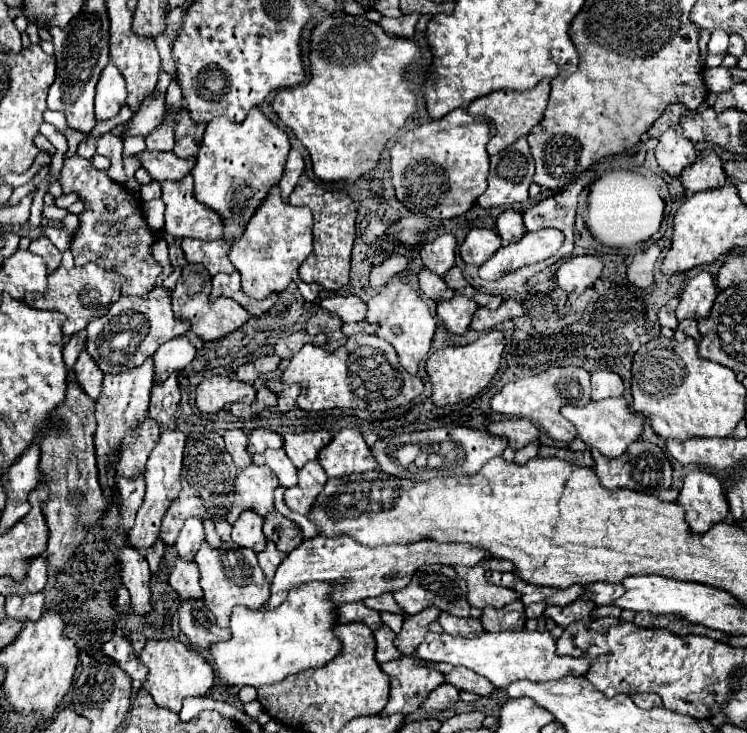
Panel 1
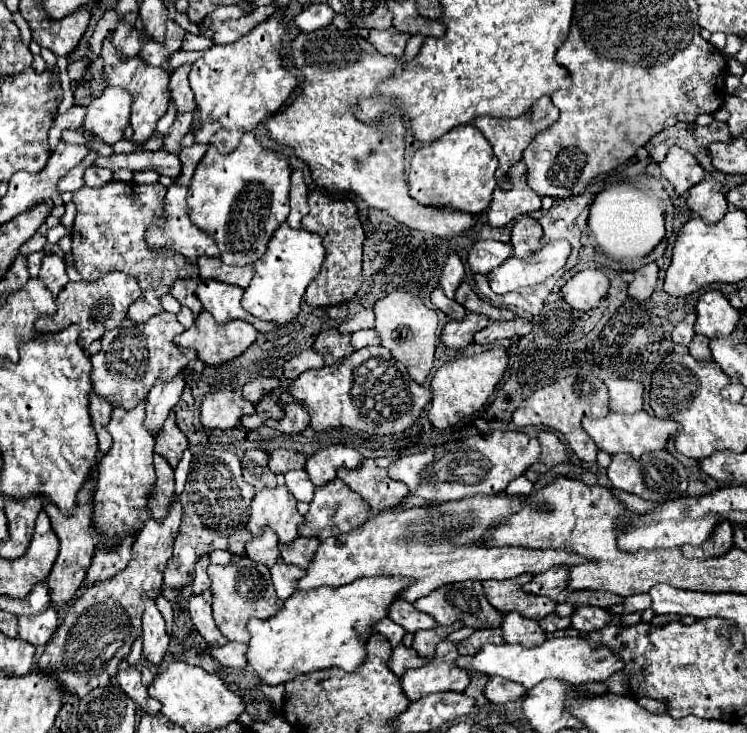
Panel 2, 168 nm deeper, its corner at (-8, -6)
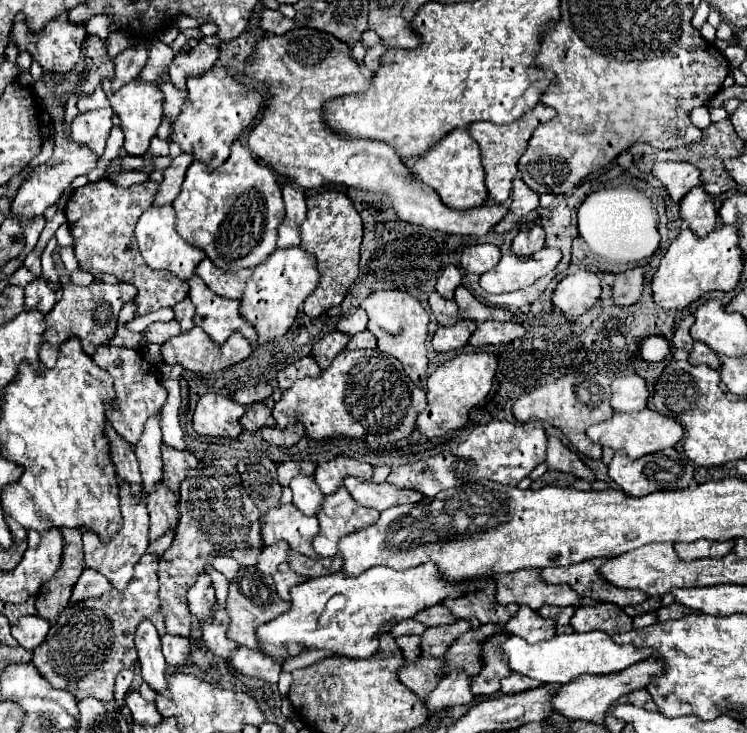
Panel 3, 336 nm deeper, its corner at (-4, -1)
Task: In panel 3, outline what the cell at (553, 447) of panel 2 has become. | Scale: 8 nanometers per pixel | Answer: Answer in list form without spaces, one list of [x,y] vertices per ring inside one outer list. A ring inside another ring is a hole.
[[[556,436],[548,438],[548,458],[546,458],[546,464],[548,464],[550,470],[568,472],[568,474],[574,474],[576,478],[582,478],[582,480],[590,480],[590,482],[598,480],[594,476],[594,472],[586,464],[582,464],[578,454],[568,450]]]

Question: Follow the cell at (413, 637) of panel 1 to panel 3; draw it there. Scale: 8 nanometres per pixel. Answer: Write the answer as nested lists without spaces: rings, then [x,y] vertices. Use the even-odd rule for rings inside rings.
[[[458,620],[450,626],[436,626],[436,628],[428,628],[422,634],[422,656],[434,656],[434,658],[442,658],[446,654],[446,648],[450,648],[450,644],[462,636],[462,632],[470,632],[472,624],[466,620]]]

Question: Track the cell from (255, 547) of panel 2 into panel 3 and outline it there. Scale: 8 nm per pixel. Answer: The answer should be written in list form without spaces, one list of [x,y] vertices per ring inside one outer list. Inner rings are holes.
[[[286,542],[266,546],[258,558],[258,570],[264,574],[274,574],[282,562],[288,562],[288,556],[290,556],[290,546]]]

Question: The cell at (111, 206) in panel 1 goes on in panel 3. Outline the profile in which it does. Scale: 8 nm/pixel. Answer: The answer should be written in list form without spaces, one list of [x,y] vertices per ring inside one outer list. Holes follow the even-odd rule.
[[[110,180],[88,182],[86,186],[72,192],[64,208],[70,230],[76,238],[74,254],[78,258],[80,268],[82,270],[96,268],[114,274],[124,282],[134,284],[138,290],[136,316],[144,316],[160,308],[174,308],[188,296],[188,282],[180,282],[174,274],[166,270],[152,270],[138,252],[134,224],[138,222],[138,216],[142,216],[142,212],[154,202],[156,190],[158,190],[156,182],[144,182],[130,188],[120,188]]]

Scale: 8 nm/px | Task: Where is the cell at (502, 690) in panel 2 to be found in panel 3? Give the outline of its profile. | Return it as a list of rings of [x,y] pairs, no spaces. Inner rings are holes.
[[[514,672],[514,674],[510,674],[508,678],[502,680],[500,692],[502,694],[518,694],[518,692],[526,692],[526,690],[532,690],[532,688],[538,688],[538,686],[542,686],[542,682],[526,678],[526,676]]]

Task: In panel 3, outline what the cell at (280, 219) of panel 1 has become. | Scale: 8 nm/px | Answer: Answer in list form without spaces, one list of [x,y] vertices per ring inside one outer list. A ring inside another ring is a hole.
[[[302,248],[274,250],[264,264],[254,268],[248,278],[244,298],[240,302],[240,312],[258,332],[258,346],[284,336],[294,324],[296,314],[302,310],[304,300],[314,292],[318,284],[318,270],[314,266],[314,256]]]

